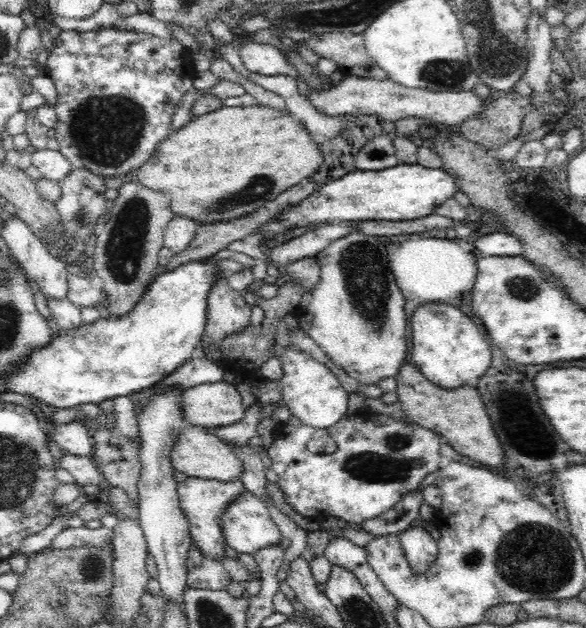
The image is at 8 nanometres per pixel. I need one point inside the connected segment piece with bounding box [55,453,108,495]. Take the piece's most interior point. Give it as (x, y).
(83, 469)

